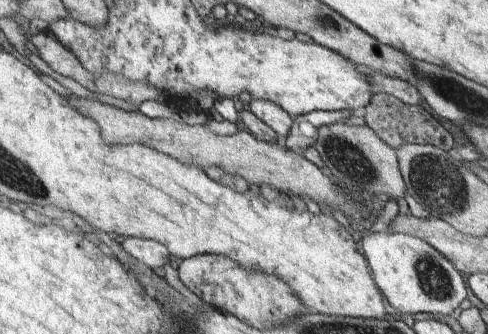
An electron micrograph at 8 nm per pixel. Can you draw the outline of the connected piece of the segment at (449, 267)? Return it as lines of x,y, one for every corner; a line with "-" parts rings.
361,229
360,244
375,273
376,284
395,316
408,318
416,312
450,314
468,296
459,269
427,241
404,233
368,229

